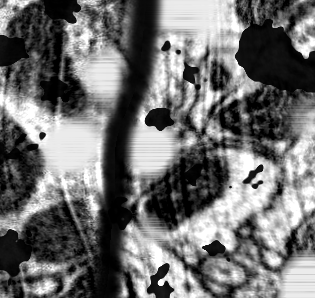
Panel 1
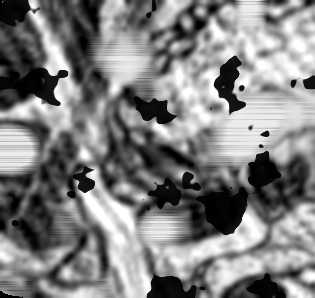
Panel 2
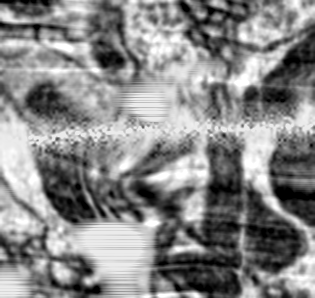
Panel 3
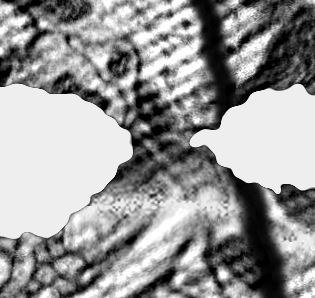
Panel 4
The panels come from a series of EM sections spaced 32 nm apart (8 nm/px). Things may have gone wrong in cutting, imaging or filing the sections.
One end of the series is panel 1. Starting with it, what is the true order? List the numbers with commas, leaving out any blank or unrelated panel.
1, 2, 4, 3

